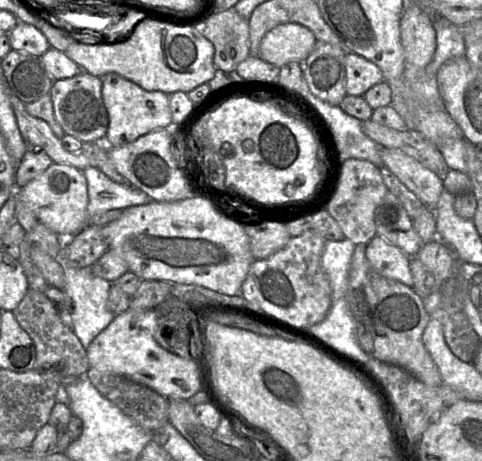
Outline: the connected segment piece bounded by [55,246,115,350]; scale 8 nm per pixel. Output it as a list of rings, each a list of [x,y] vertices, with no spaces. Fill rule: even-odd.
[[[63,246],[61,248],[61,255],[55,260],[60,263],[64,271],[65,283],[63,292],[68,295],[73,302],[71,313],[73,321],[72,331],[78,337],[82,346],[86,350],[93,339],[100,334],[115,317],[107,305],[109,291],[113,283],[94,276],[90,268],[79,268],[72,265],[63,256]]]

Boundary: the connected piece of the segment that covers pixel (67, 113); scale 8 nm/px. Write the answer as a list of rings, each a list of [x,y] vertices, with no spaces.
[[[82,71],[80,74],[53,82],[50,90],[54,116],[65,134],[84,144],[104,143],[108,129],[108,113],[102,98],[102,79]]]

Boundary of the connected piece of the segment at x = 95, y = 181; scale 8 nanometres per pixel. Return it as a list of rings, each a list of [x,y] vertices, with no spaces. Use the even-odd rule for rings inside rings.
[[[88,167],[83,173],[87,179],[87,212],[90,217],[104,211],[126,209],[152,201],[144,191],[114,182],[97,167]]]

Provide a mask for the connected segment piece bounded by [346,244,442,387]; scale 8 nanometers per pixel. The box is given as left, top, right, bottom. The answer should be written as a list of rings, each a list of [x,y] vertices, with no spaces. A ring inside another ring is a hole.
[[[365,244],[355,245],[346,292],[347,305],[356,324],[356,336],[360,347],[370,357],[405,369],[427,386],[441,385],[439,370],[422,340],[423,332],[430,320],[423,299],[412,287],[375,272],[370,267],[365,252]]]

